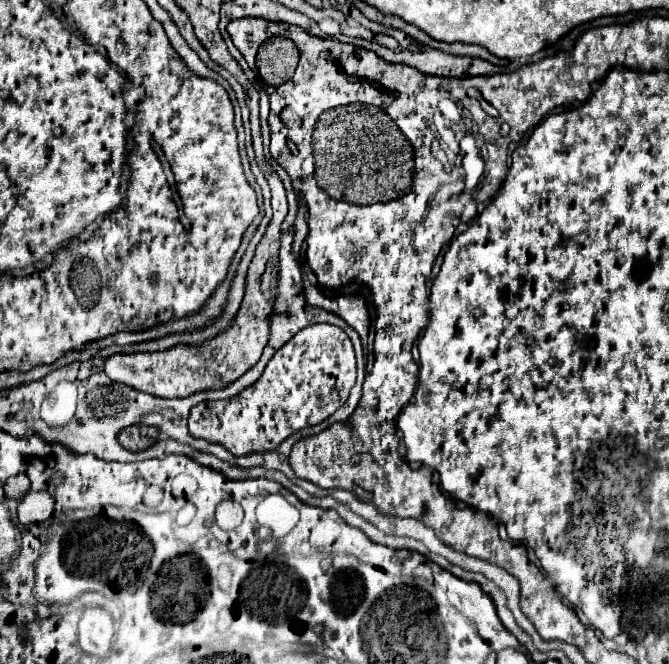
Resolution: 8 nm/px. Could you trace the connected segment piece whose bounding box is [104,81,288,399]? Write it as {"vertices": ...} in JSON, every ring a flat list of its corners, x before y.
{"vertices":[[248,81,240,83,242,87,248,87,248,107,250,107,250,123,252,123,252,145,256,151,256,161,272,189,272,209,274,217,268,225,268,231,264,239,260,241,256,255,250,263,248,269,248,285,246,285,246,297,242,301,242,307,232,323,224,333,220,333,216,339,208,341,202,347,188,347,188,345,178,345,174,349,168,349,164,353,136,353,136,355,114,355,106,359,104,371,110,379,124,383,136,391,144,391,156,397,164,399,180,399,180,397,190,397,200,391,210,391,210,389,222,389,228,383,234,383,240,375,244,375,248,369,252,369,264,347,268,345,268,319,274,311,274,299,276,299,276,287,278,287,278,251,280,251,280,225,284,217,288,215,288,201,286,201,286,189,282,185,282,179,274,173,274,169,268,165,262,149,262,133,260,133,260,93,258,89]]}

